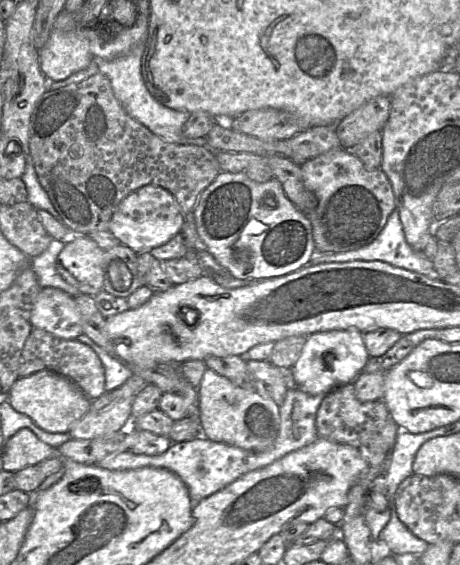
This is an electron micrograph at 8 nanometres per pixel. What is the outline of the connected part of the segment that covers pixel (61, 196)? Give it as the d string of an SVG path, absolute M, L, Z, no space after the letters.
M101 72L82 82L43 94L30 117L28 142L38 180L58 218L77 234L108 231L113 213L122 200L146 185L168 190L183 214L191 214L200 194L220 172L215 157L219 151L192 144L166 143L130 117L114 96L110 80Z

